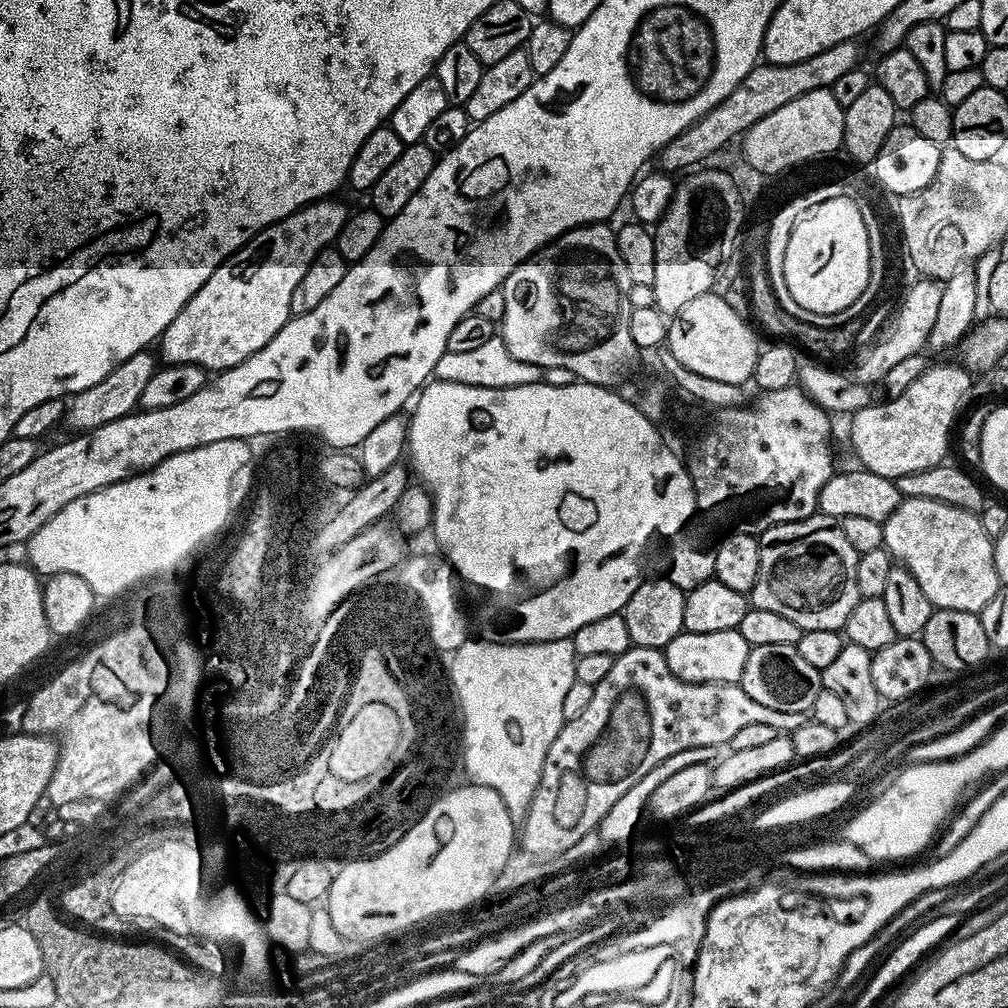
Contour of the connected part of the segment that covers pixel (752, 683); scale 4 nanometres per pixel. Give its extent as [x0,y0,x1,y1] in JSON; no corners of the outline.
[739,644,822,713]

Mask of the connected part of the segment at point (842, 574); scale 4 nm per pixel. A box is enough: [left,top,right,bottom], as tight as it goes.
[750,514,862,632]

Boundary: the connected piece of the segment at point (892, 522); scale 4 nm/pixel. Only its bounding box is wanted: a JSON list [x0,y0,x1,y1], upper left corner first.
[883,496,1002,614]

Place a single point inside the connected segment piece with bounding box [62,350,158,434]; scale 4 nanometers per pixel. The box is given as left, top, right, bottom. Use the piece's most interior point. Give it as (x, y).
(118, 395)

